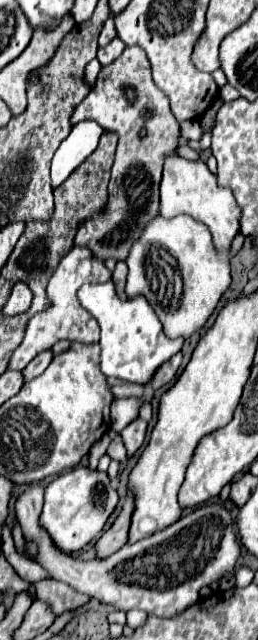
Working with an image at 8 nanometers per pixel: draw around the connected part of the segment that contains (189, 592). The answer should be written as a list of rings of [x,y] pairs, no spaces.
[[[33,486],[29,490],[25,490],[17,504],[17,520],[19,526],[23,530],[23,536],[37,544],[37,556],[35,560],[55,578],[61,582],[67,582],[71,588],[75,588],[81,594],[93,596],[117,610],[145,610],[147,614],[153,616],[179,616],[181,612],[185,612],[189,606],[197,604],[201,600],[201,588],[221,580],[225,574],[235,570],[237,558],[241,554],[241,544],[239,544],[239,536],[235,530],[235,520],[231,516],[231,510],[223,504],[223,502],[207,502],[195,510],[191,510],[189,514],[183,514],[175,524],[171,524],[169,528],[143,538],[137,544],[125,544],[121,550],[117,550],[113,556],[109,556],[107,560],[79,560],[73,558],[69,554],[65,554],[63,550],[57,550],[57,544],[49,538],[47,530],[39,524],[39,516],[41,516],[41,508],[43,508],[43,488]]]

